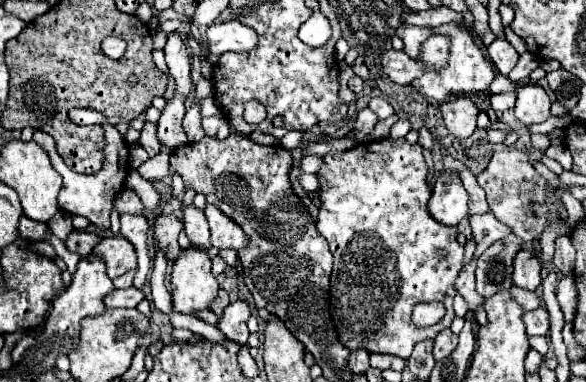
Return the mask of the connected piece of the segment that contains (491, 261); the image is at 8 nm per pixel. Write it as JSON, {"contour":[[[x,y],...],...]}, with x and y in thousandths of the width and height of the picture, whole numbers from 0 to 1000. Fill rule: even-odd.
{"contour":[[[870,613],[843,634],[819,670],[812,702],[812,764],[819,775],[836,775],[874,749],[874,681],[884,654],[891,654],[891,628]]]}

